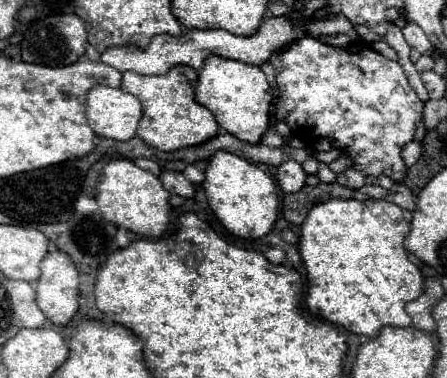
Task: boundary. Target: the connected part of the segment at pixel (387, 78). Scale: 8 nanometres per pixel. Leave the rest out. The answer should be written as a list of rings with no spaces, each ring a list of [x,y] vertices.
[[[305,35],[283,51],[271,55],[269,63],[275,67],[277,73],[277,109],[275,117],[287,123],[293,131],[311,131],[315,137],[331,137],[335,147],[347,149],[347,155],[355,159],[353,167],[359,169],[363,175],[387,175],[393,181],[401,181],[405,177],[407,167],[401,159],[401,149],[413,141],[415,137],[415,123],[421,121],[423,115],[423,101],[407,83],[407,77],[397,61],[389,61],[371,47],[365,47],[359,53],[351,53],[339,47],[331,47],[321,43],[319,39]]]

